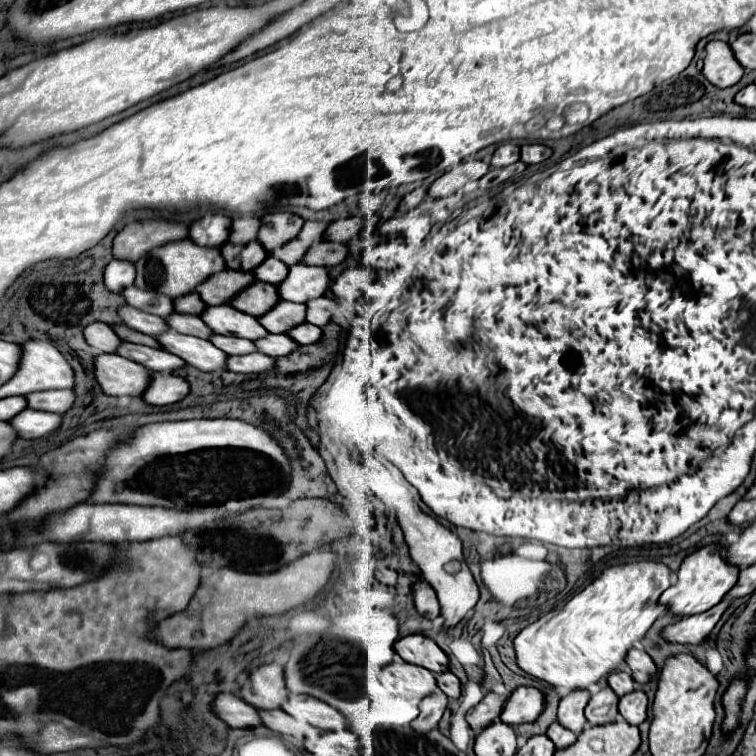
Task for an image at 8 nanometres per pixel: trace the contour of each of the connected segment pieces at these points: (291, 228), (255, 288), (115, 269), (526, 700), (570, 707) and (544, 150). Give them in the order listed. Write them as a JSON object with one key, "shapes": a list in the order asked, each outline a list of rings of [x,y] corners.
{"shapes":[[[[274,212],[262,218],[262,228],[258,232],[258,242],[270,254],[290,240],[294,240],[304,226],[304,220],[290,212]]],[[[256,280],[254,284],[250,284],[250,288],[240,292],[238,296],[234,296],[230,306],[234,306],[240,312],[260,318],[262,314],[270,312],[274,308],[274,304],[278,304],[278,302],[280,302],[278,288],[274,284],[266,284],[266,282]]],[[[114,258],[104,270],[104,284],[110,292],[116,292],[116,294],[120,294],[130,284],[134,284],[134,278],[136,278],[134,264],[124,262],[124,260]]],[[[520,686],[512,692],[506,702],[506,712],[502,712],[500,720],[518,726],[524,722],[534,722],[546,708],[546,694],[540,688]]],[[[574,690],[570,692],[566,698],[562,698],[560,706],[558,706],[558,720],[562,726],[570,728],[572,732],[580,734],[582,728],[586,726],[586,718],[584,718],[584,708],[590,700],[590,692],[588,690]]],[[[524,144],[522,146],[522,154],[520,154],[520,160],[524,164],[538,164],[538,162],[544,162],[552,156],[552,150],[544,144]]]]}

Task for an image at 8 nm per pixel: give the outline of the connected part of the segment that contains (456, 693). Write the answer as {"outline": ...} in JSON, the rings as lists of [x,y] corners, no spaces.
{"outline":[[[442,672],[442,674],[438,674],[438,686],[446,692],[446,696],[450,696],[450,698],[460,698],[460,694],[462,694],[462,682],[460,682],[460,678],[456,676],[456,674],[452,674],[452,672]]]}

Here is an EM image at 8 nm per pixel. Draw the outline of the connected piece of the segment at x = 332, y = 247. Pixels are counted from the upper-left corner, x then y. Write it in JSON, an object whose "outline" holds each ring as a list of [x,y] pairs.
{"outline":[[[322,240],[322,242],[314,244],[314,248],[310,248],[310,252],[306,252],[302,262],[308,264],[308,266],[332,268],[332,266],[338,266],[340,262],[344,262],[346,256],[348,256],[348,246],[346,244]]]}

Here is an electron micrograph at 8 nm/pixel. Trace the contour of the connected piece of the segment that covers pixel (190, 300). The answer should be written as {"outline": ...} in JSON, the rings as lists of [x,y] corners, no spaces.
{"outline":[[[192,294],[192,296],[182,296],[182,298],[174,300],[174,310],[180,314],[200,316],[206,310],[206,304],[202,302],[202,298],[198,294]]]}

